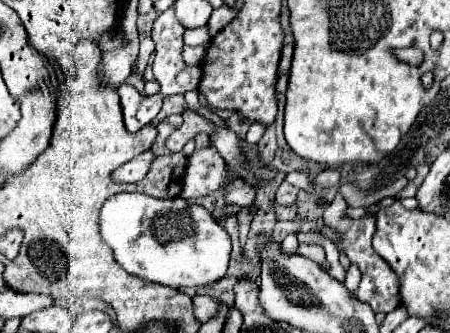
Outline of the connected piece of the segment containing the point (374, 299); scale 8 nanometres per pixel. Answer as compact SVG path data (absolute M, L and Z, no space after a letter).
M338 193L334 197L334 201L328 203L326 209L324 209L324 225L330 227L338 235L334 245L350 259L350 263L358 265L358 269L362 271L362 281L360 281L360 287L358 287L358 299L368 303L374 313L390 313L400 303L398 277L386 265L386 261L372 249L372 237L374 237L374 231L376 231L376 223L374 223L376 217L374 215L364 215L360 219L352 219L352 217L346 217L348 209L350 209L350 205Z

